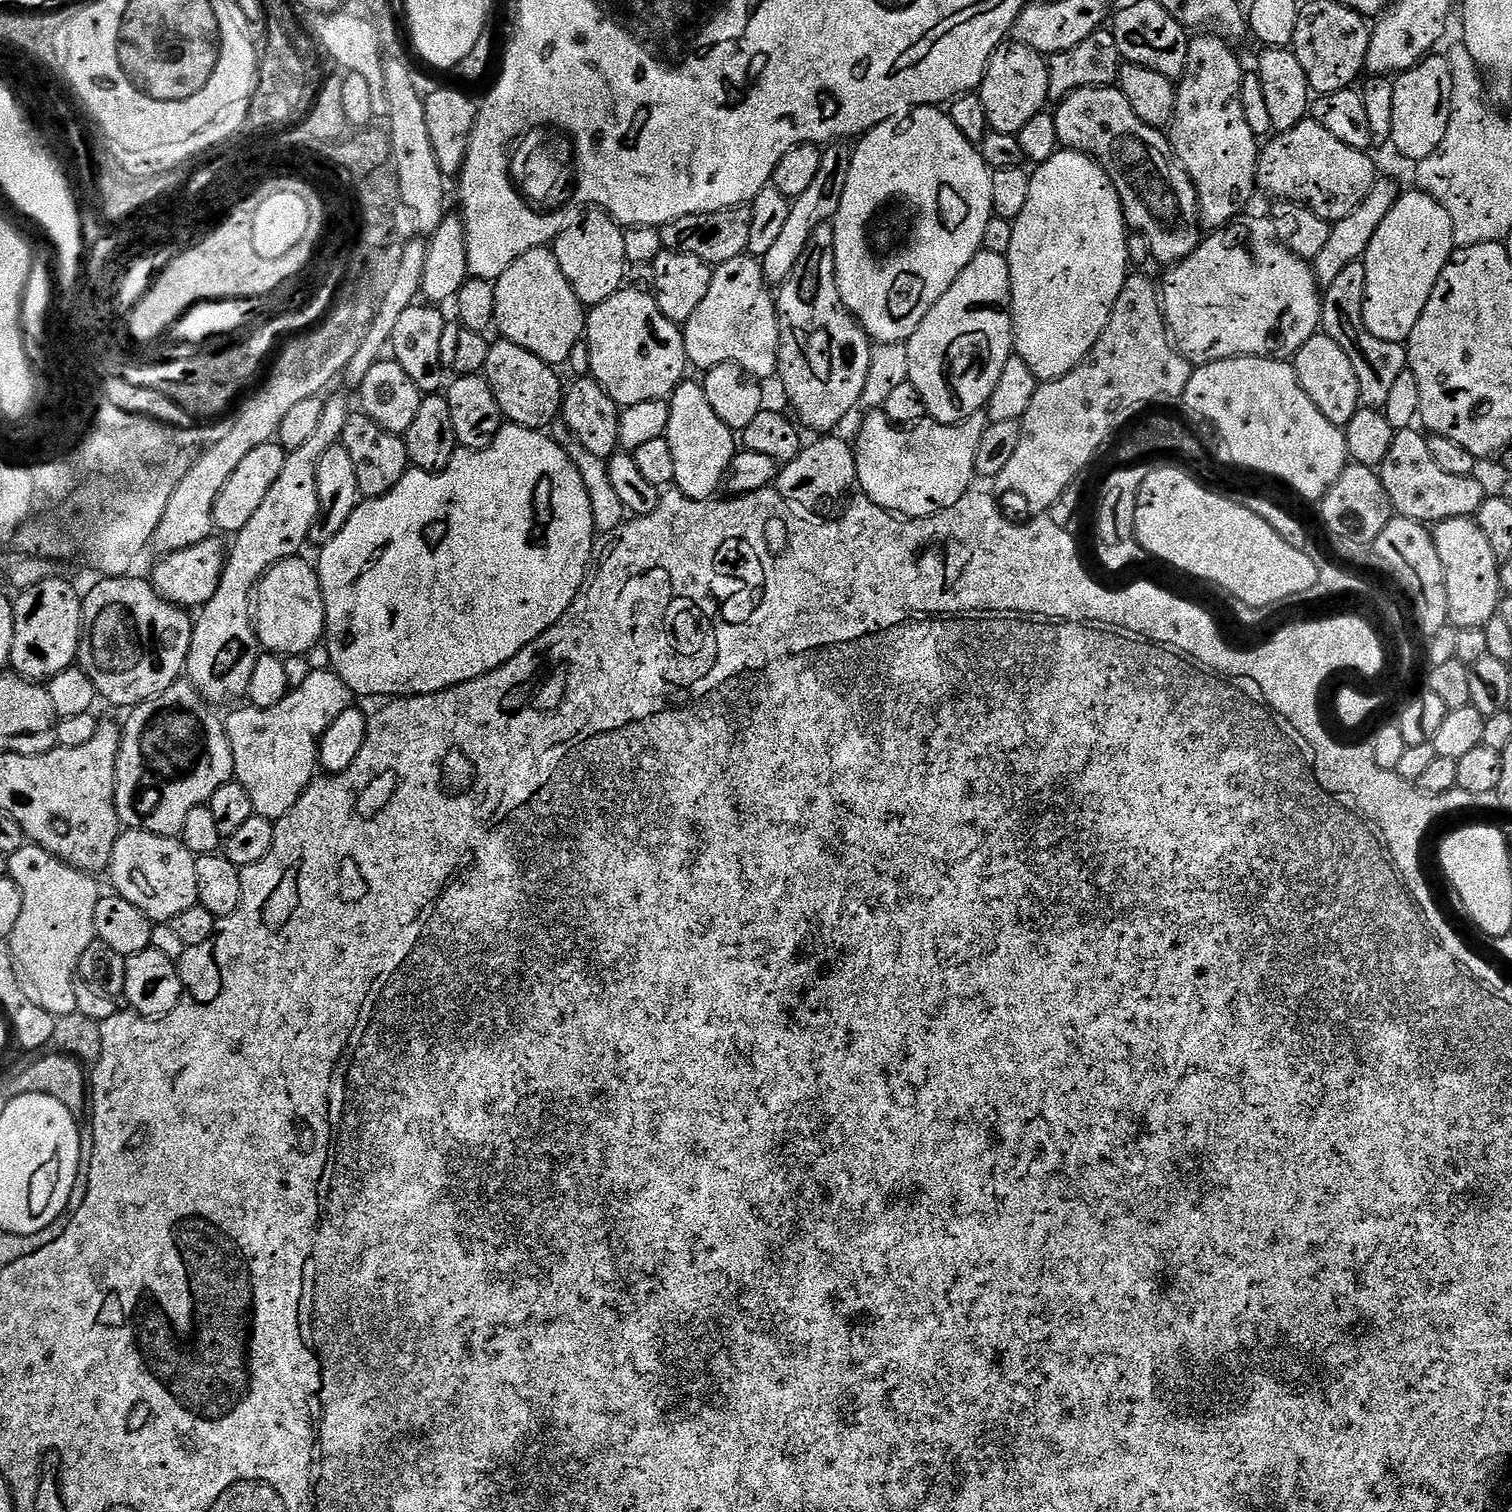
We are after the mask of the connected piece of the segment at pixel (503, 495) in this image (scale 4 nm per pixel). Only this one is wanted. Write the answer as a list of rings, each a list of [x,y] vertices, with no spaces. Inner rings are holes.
[[[508,422],[498,430],[490,446],[475,450],[460,448],[440,472],[423,472],[420,468],[412,468],[404,475],[402,482],[394,486],[394,490],[373,500],[361,499],[346,526],[342,526],[342,530],[338,530],[338,534],[334,534],[334,538],[319,549],[318,571],[324,595],[324,630],[331,671],[336,672],[357,697],[399,698],[434,694],[462,682],[482,678],[482,674],[490,670],[498,670],[498,666],[510,662],[514,654],[550,630],[550,626],[554,626],[554,622],[558,622],[558,618],[570,610],[570,602],[574,602],[589,575],[596,538],[598,531],[594,512],[582,474],[567,456],[566,450],[543,431]]]

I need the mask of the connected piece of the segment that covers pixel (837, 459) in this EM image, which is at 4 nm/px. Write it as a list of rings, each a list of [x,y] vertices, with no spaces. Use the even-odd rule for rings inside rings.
[[[828,434],[823,438],[816,438],[816,441],[809,448],[808,445],[801,447],[800,455],[795,456],[790,463],[783,465],[779,469],[774,487],[776,491],[782,494],[784,500],[787,500],[789,504],[797,509],[808,510],[804,508],[820,507],[824,514],[835,513],[853,495],[853,493],[851,494],[852,488],[854,492],[857,487],[856,454],[853,445],[849,441],[847,444],[846,441],[839,440],[836,434]]]

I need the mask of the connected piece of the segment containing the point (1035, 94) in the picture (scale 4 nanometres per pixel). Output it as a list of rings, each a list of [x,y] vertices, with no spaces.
[[[1005,42],[996,49],[992,56],[992,61],[988,63],[988,68],[984,72],[984,81],[980,83],[978,94],[982,98],[982,106],[986,106],[986,118],[988,127],[993,132],[1010,134],[1015,136],[1034,118],[1034,114],[1045,111],[1049,103],[1048,87],[1050,78],[1048,77],[1048,60],[1038,50],[1030,50],[1030,46],[1022,46],[1015,42]]]

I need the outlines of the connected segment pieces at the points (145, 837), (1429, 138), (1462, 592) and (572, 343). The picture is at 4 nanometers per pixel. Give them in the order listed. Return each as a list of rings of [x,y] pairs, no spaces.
[[[135,830],[121,831],[116,840],[112,860],[107,866],[107,871],[112,872],[112,884],[115,895],[126,898],[126,902],[134,902],[142,914],[146,914],[153,922],[167,922],[173,920],[182,910],[190,910],[190,906],[198,903],[198,878],[194,878],[196,857],[186,846],[171,836],[159,836],[149,832]]]
[[[1429,55],[1394,80],[1394,130],[1390,144],[1411,162],[1430,158],[1446,135],[1446,126],[1450,126],[1450,66],[1443,55],[1436,55]]]
[[[1463,516],[1450,518],[1431,529],[1434,546],[1444,571],[1444,585],[1448,595],[1448,619],[1456,628],[1484,628],[1501,611],[1501,561],[1490,550],[1490,542],[1482,534],[1475,519]]]
[[[541,246],[522,254],[496,281],[495,327],[505,340],[530,350],[553,366],[567,365],[586,336],[586,308],[574,294],[551,247]]]

